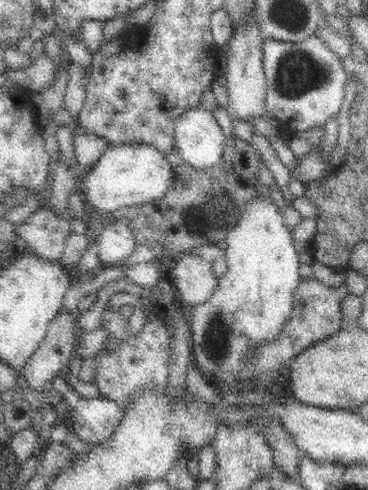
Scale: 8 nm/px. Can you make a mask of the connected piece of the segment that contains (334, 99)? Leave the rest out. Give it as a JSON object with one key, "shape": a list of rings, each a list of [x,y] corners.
{"shape":[[[311,34],[301,43],[287,43],[275,40],[263,40],[262,64],[266,77],[267,113],[278,122],[281,136],[294,136],[297,131],[307,131],[311,127],[327,125],[330,119],[337,119],[343,103],[345,83],[349,73],[341,64],[341,59],[317,34]]]}

